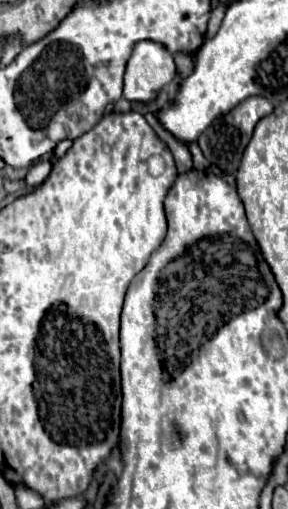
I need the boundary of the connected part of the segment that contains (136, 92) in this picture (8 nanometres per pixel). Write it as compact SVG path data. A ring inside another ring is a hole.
M138 41L126 65L124 97L128 101L152 101L174 75L174 57L162 43Z

